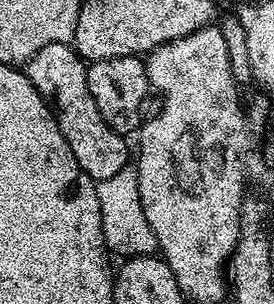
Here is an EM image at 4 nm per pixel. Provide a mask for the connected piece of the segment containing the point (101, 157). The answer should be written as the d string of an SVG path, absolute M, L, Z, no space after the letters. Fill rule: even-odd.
M48 44L38 49L23 64L22 70L28 80L38 89L43 99L48 100L55 112L58 129L62 129L62 137L66 137L66 145L70 145L70 153L74 153L74 161L82 165L82 169L93 181L106 177L114 177L122 168L129 166L128 147L125 136L120 135L110 125L102 121L94 99L90 97L90 87L86 85L88 68L85 60L76 53L75 46L66 44Z

